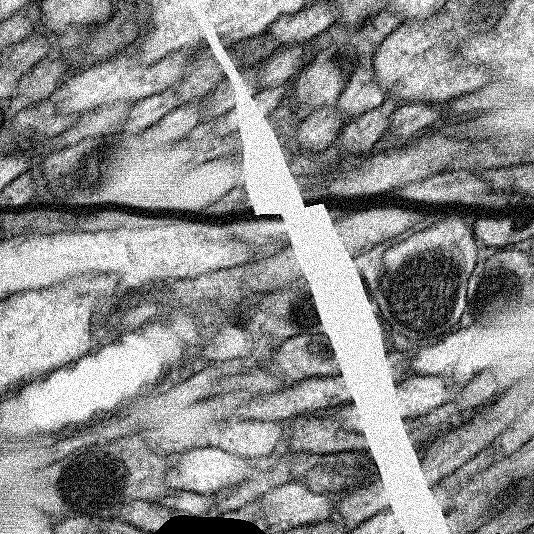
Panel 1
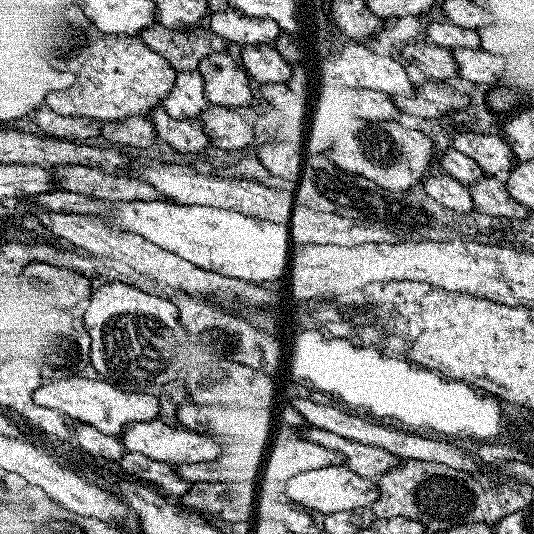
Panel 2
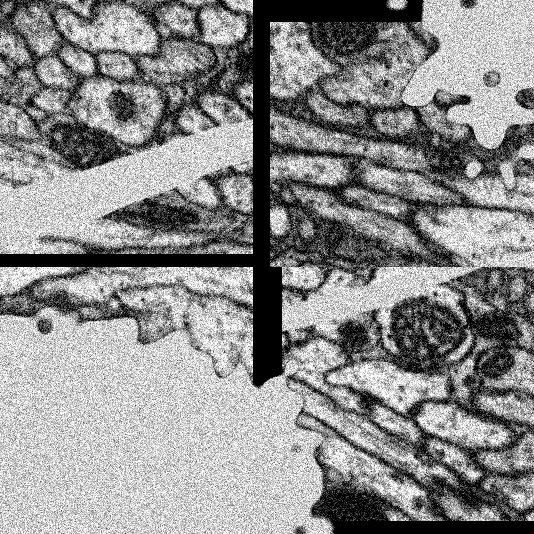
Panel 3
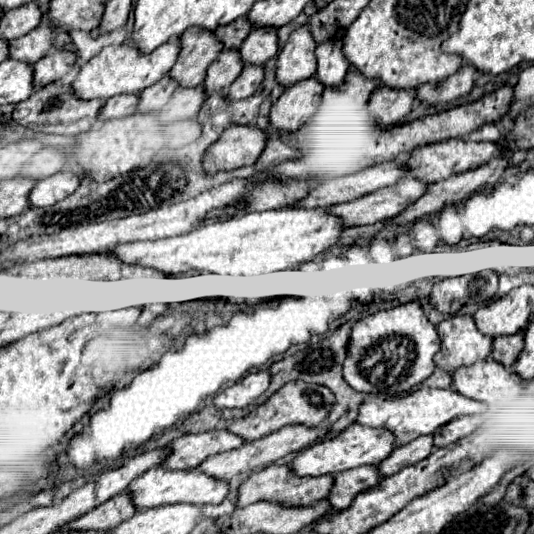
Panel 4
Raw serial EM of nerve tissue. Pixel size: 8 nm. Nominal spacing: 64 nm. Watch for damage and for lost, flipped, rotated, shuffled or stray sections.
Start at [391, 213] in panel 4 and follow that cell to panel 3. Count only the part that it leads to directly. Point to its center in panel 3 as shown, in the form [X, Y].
[382, 203]

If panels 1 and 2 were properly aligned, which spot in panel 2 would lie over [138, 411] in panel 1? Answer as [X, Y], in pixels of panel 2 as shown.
[379, 429]

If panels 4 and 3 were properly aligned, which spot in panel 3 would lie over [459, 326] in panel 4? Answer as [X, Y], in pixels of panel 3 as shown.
[345, 282]

